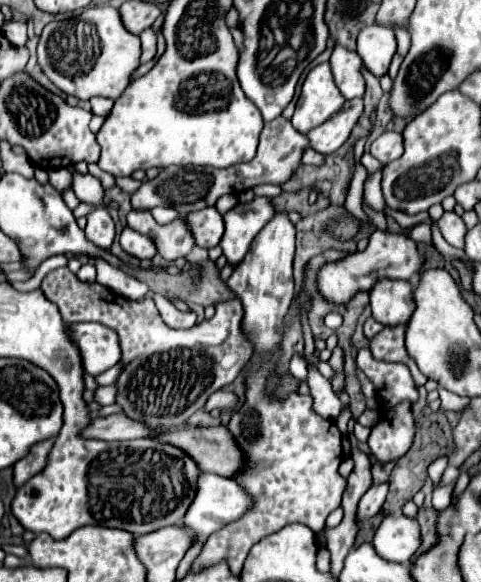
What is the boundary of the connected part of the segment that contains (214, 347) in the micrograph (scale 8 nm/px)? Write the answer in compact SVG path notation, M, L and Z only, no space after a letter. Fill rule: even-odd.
M67 267L47 273L41 291L59 307L67 325L97 321L119 335L119 363L123 365L123 371L115 381L115 403L129 419L141 421L149 425L149 429L187 425L187 419L203 409L211 393L233 383L253 353L253 347L241 333L239 323L243 319L243 309L237 299L219 303L213 319L177 331L161 321L151 297L131 301L99 283L79 281ZM223 319L227 319L227 323Z

